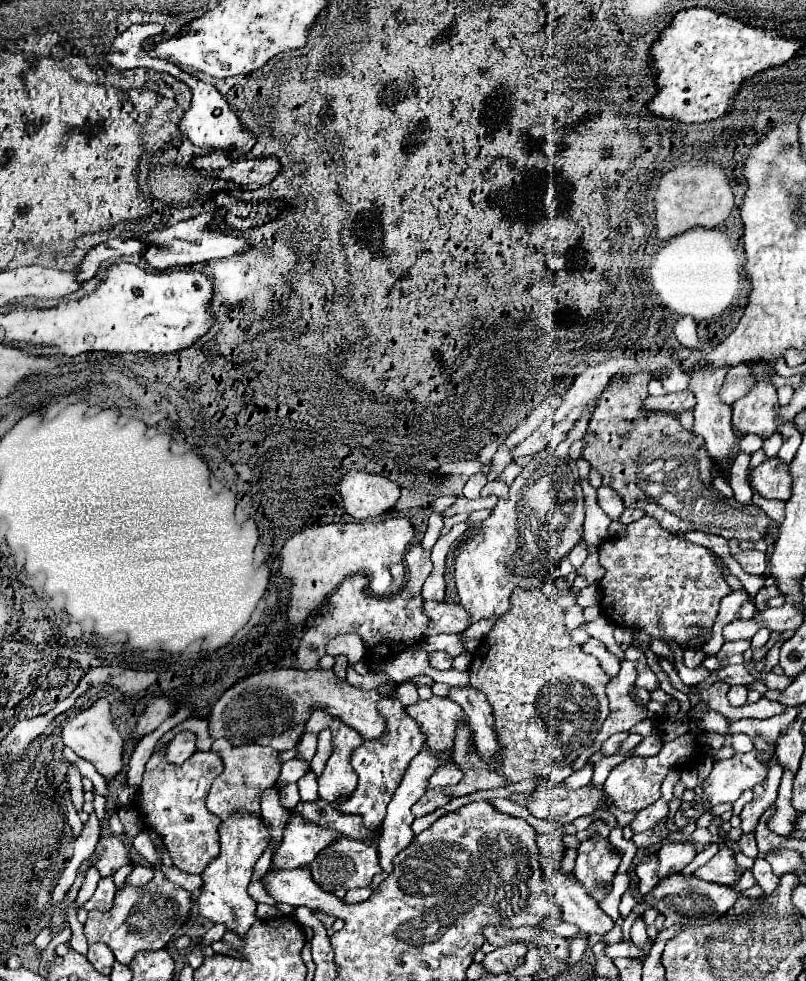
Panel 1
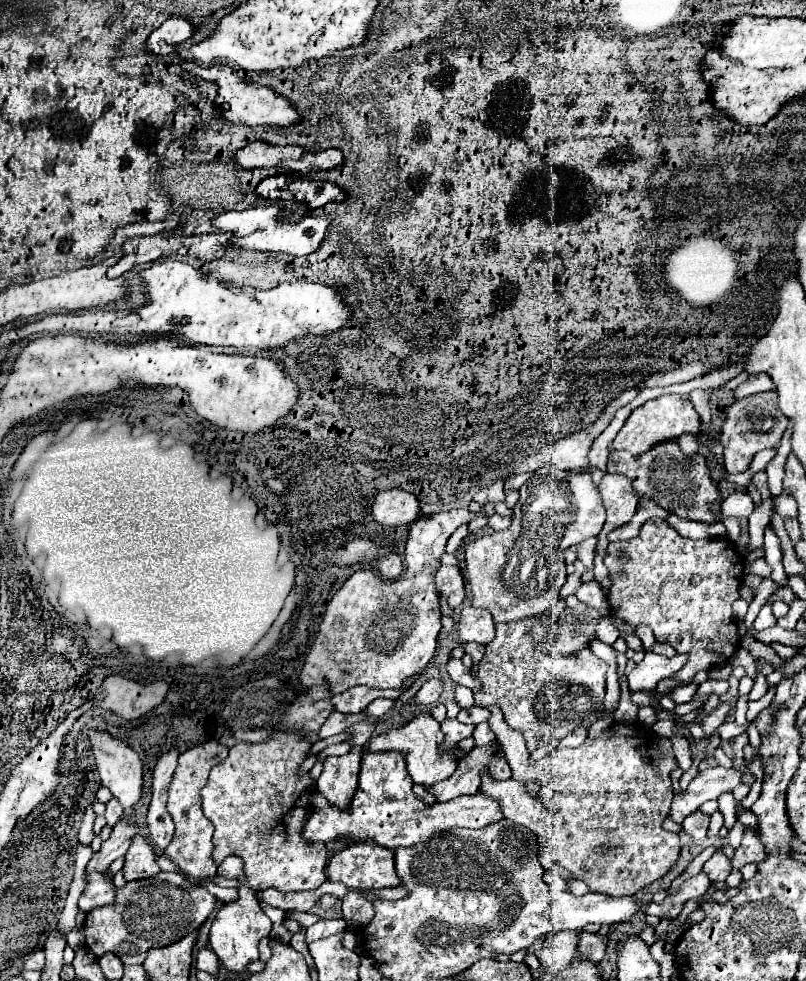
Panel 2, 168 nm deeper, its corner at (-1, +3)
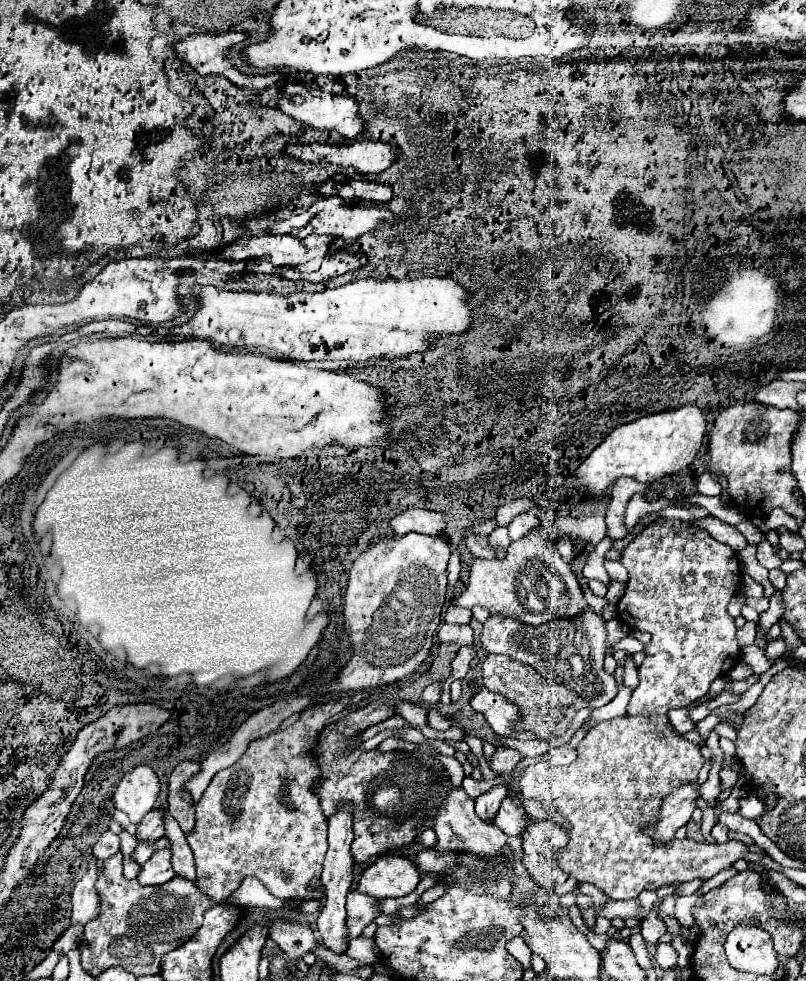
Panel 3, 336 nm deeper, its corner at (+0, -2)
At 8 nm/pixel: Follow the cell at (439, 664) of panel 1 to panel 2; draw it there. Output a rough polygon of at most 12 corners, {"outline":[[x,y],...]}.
{"outline":[[450,658],[446,668],[456,684],[478,692],[482,688],[462,660]]}

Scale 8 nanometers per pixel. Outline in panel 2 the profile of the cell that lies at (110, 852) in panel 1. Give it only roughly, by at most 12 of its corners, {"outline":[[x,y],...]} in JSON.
{"outline":[[134,836],[126,854],[124,878],[142,880],[160,872],[156,850]]}

